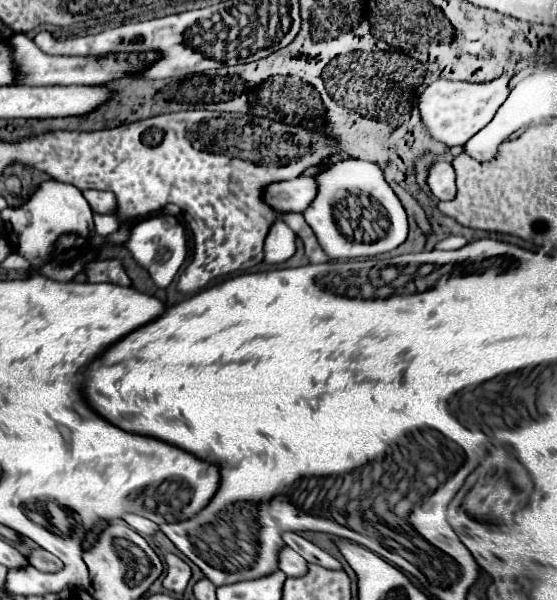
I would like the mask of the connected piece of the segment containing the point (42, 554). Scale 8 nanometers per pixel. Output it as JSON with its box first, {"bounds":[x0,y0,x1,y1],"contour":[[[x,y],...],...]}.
{"bounds":[27,547,63,573],"contour":[[[37,547],[35,551],[31,551],[31,555],[27,559],[39,571],[49,571],[51,573],[51,571],[59,571],[63,567],[63,563],[55,555],[51,555],[49,551],[45,551],[41,547]]]}

